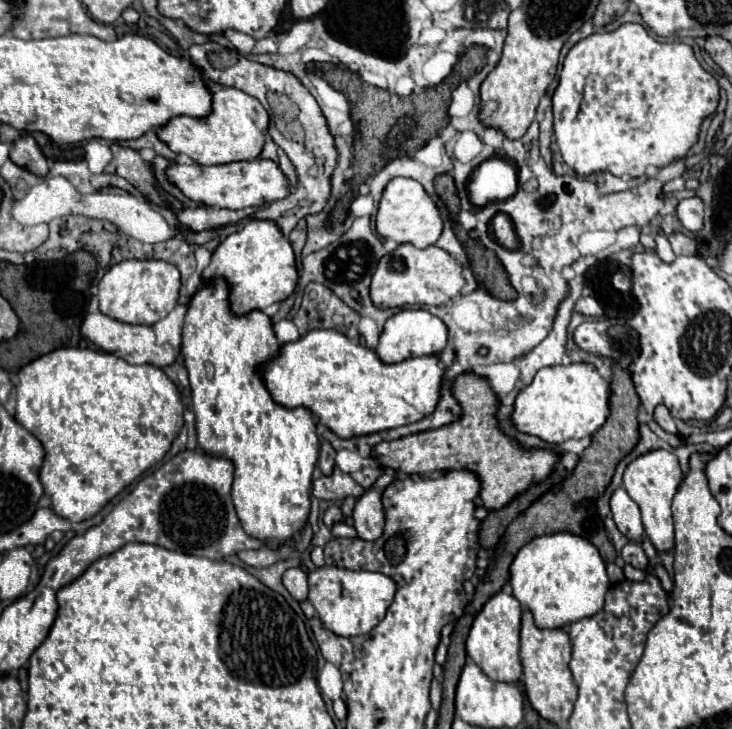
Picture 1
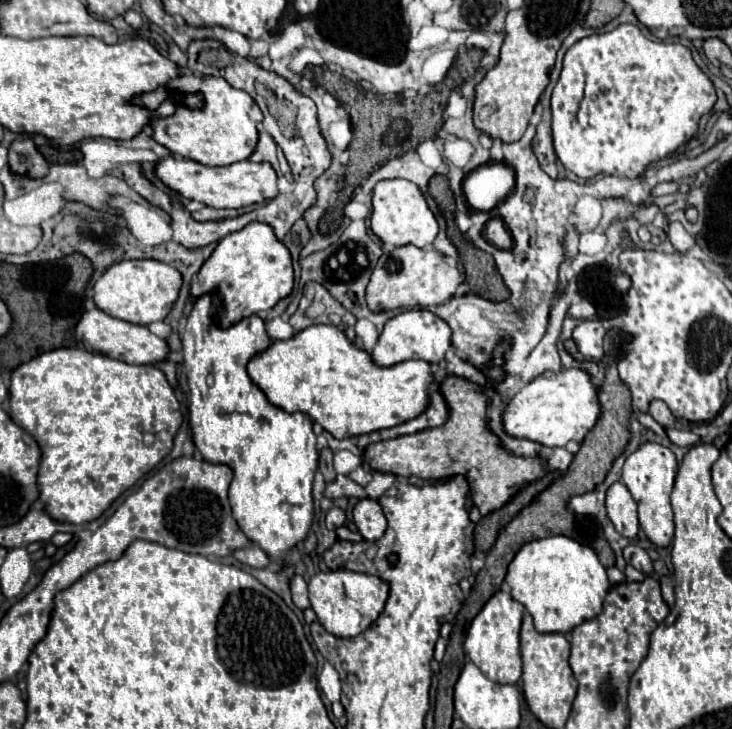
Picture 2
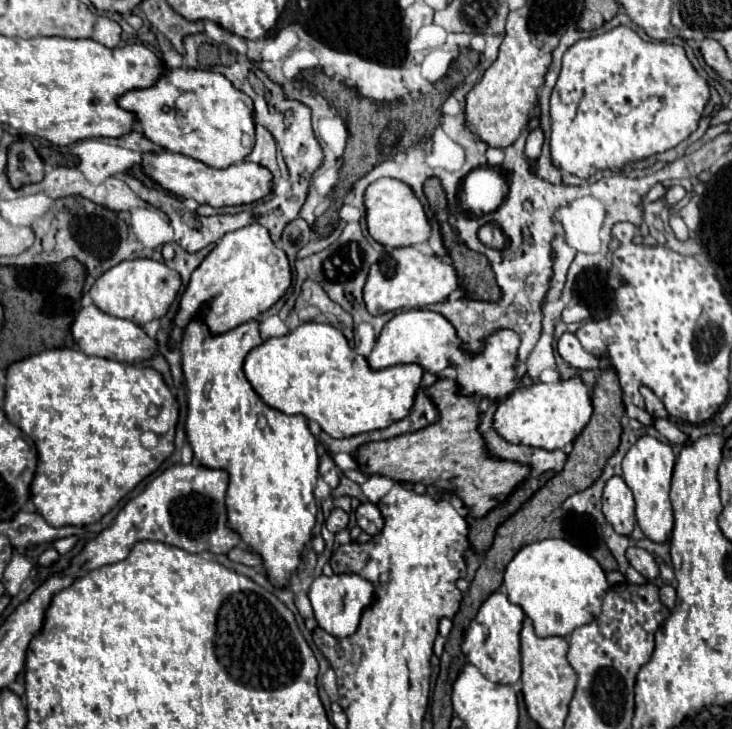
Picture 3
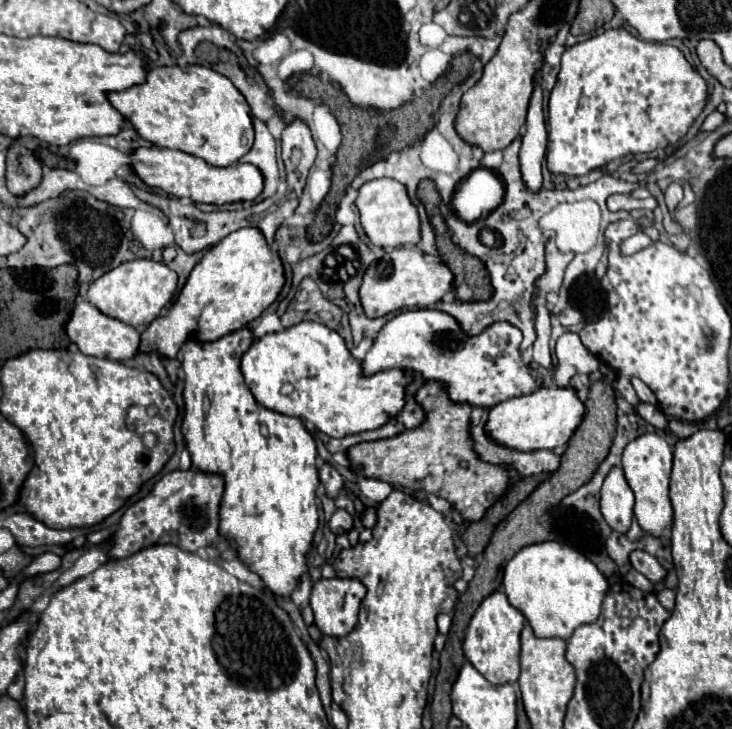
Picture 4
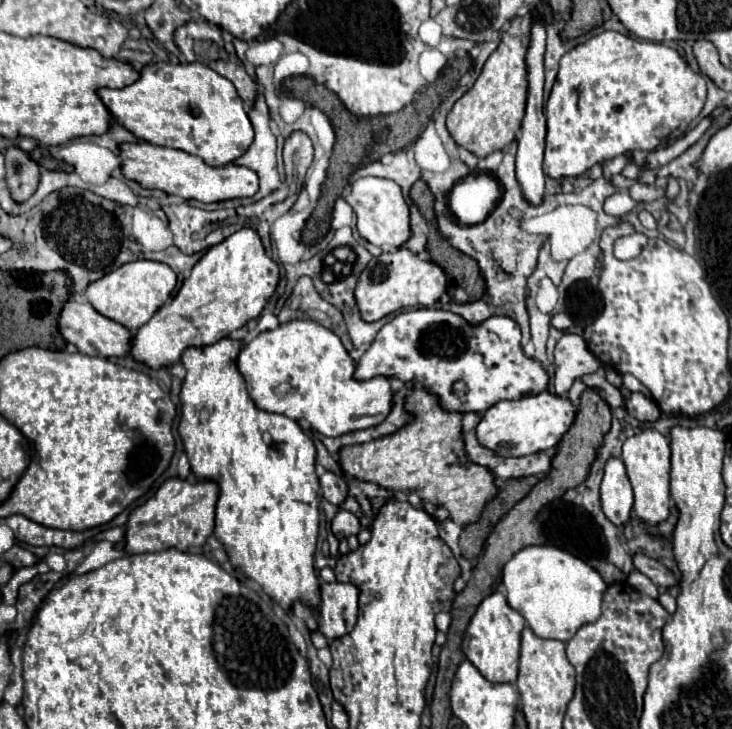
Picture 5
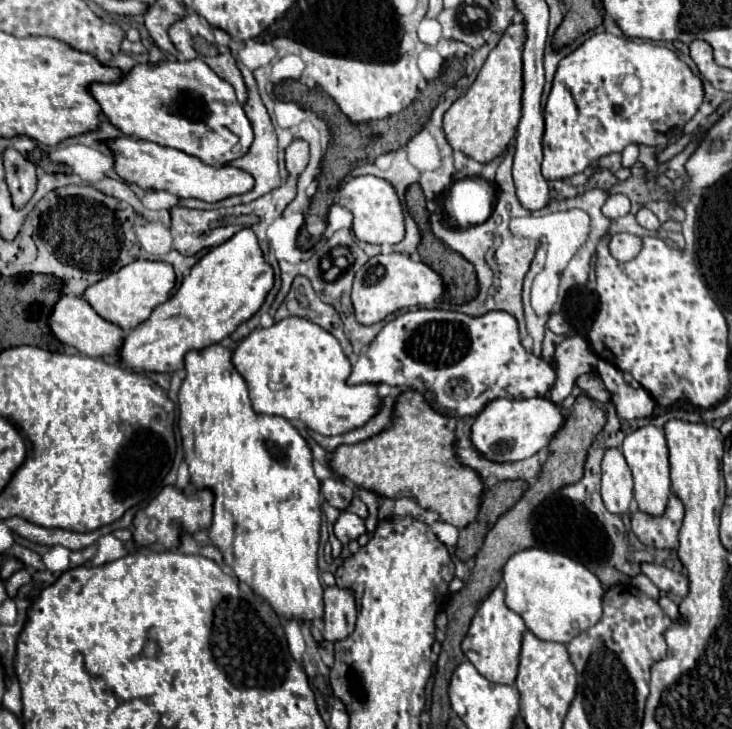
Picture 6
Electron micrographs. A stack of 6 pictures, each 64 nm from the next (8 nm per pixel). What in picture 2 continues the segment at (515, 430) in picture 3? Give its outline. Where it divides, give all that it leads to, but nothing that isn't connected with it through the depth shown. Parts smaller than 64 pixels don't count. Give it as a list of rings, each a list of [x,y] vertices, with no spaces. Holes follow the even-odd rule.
[[[582,368],[560,370],[554,378],[542,374],[510,400],[502,414],[504,428],[510,436],[528,438],[544,446],[564,446],[570,440],[580,442],[588,434],[588,428],[596,424],[596,416],[600,416],[596,392],[600,392],[600,386],[594,384],[592,376]]]

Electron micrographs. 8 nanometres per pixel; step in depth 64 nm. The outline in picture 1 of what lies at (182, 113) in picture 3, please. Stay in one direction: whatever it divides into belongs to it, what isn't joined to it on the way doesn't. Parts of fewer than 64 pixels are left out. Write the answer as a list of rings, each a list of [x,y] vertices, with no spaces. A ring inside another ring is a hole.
[[[216,86],[212,92],[212,112],[206,118],[178,116],[172,118],[160,132],[170,150],[176,154],[186,154],[198,164],[228,164],[240,160],[256,160],[264,148],[268,132],[268,112],[264,106],[236,88]]]

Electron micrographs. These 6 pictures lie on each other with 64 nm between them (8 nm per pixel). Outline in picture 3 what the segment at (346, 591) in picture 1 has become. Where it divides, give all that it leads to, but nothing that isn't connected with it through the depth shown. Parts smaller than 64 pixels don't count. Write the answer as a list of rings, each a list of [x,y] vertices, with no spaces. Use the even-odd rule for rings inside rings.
[[[332,574],[332,576],[316,576],[310,590],[308,598],[314,608],[314,618],[320,628],[324,628],[328,634],[336,638],[346,638],[356,632],[360,626],[360,616],[368,604],[372,604],[376,596],[376,588],[372,588],[370,580],[364,580],[362,576],[356,574]]]

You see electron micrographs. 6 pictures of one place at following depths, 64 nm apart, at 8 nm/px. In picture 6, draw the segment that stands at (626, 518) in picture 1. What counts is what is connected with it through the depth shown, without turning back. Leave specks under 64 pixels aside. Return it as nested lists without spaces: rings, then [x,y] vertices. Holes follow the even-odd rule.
[[[606,450],[602,460],[602,500],[610,514],[626,514],[632,502],[632,474],[620,450]]]

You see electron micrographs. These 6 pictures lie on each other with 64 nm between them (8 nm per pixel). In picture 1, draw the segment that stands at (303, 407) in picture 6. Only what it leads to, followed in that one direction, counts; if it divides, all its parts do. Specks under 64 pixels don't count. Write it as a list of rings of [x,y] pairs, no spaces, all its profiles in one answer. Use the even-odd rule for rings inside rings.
[[[310,330],[300,340],[284,344],[280,354],[262,368],[262,374],[278,404],[286,408],[306,406],[334,434],[352,438],[430,416],[436,410],[444,382],[444,368],[438,362],[440,354],[386,364],[372,348],[354,344],[336,330]]]

